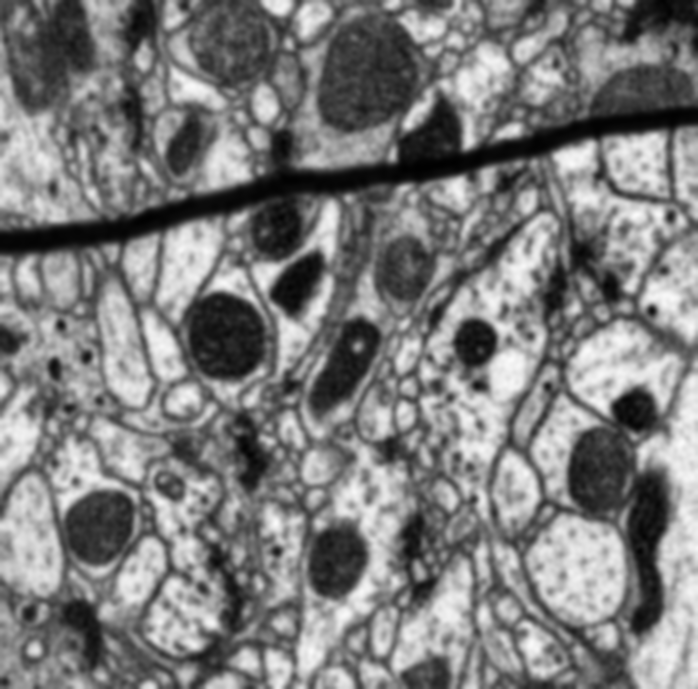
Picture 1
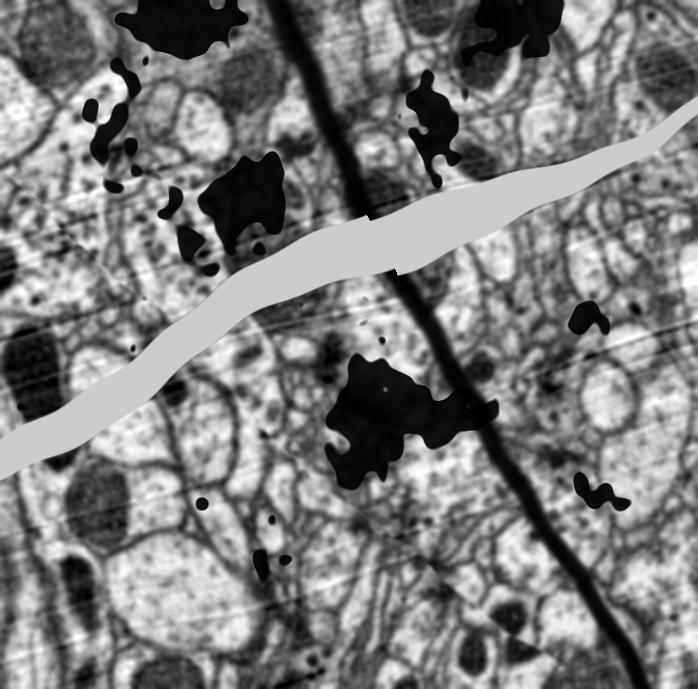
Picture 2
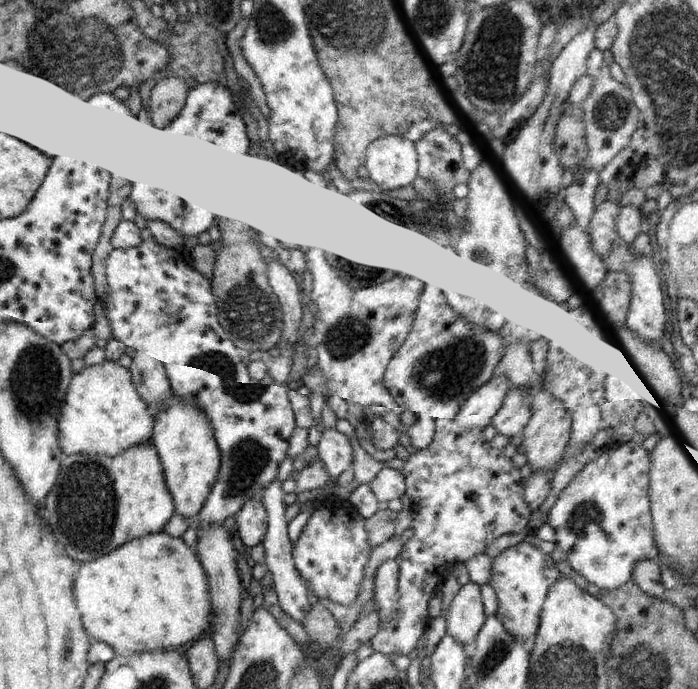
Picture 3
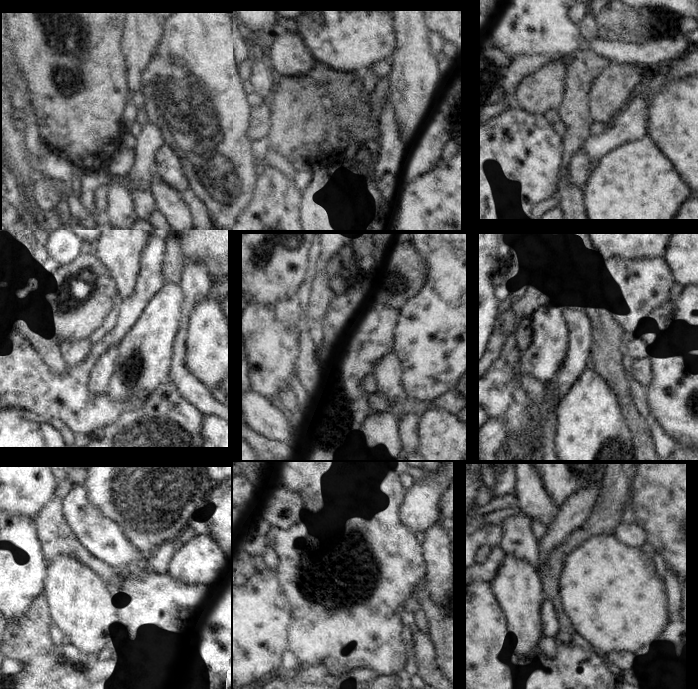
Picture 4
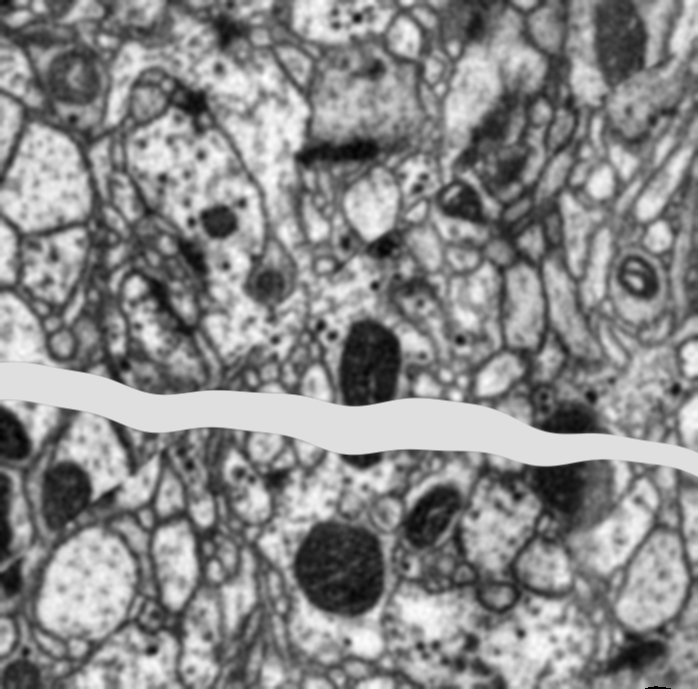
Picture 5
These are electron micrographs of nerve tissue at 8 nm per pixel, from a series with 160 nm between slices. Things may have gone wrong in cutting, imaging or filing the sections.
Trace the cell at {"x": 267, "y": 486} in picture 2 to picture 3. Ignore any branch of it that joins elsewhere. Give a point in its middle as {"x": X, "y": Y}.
{"x": 293, "y": 598}

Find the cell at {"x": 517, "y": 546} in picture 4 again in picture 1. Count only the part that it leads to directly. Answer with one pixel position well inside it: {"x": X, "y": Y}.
{"x": 547, "y": 383}

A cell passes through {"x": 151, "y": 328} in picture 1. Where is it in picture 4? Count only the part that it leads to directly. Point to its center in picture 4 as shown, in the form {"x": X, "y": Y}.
{"x": 260, "y": 414}

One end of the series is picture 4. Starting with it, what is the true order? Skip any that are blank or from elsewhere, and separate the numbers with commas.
4, 5, 1, 3, 2

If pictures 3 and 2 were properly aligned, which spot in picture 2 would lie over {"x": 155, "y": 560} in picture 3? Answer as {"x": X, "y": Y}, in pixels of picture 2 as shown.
{"x": 169, "y": 557}

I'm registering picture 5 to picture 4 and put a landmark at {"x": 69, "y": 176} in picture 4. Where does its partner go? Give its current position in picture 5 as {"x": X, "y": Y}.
{"x": 656, "y": 149}

